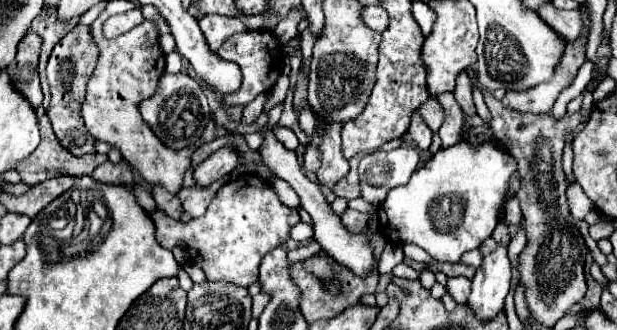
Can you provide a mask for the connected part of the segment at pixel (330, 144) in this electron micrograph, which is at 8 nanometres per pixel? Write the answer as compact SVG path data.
M332 123L330 127L324 125L324 137L322 137L322 167L316 171L318 183L326 187L334 187L346 173L348 173L348 161L344 159L340 151L340 123Z

